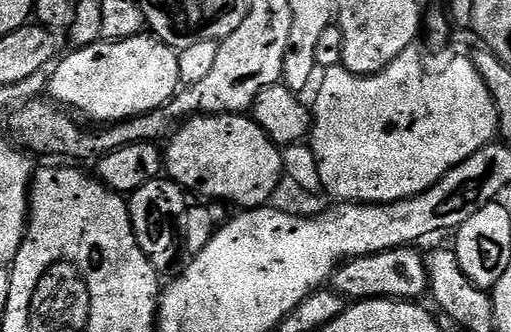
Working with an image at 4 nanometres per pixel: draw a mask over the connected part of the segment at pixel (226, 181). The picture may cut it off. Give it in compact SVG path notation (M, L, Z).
M204 114L188 118L170 135L167 144L166 173L172 182L192 195L224 198L236 202L239 208L258 208L272 201L279 178L284 177L280 147L251 116Z

